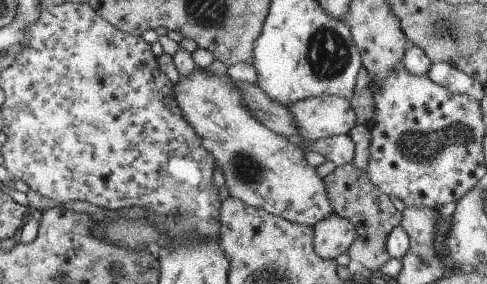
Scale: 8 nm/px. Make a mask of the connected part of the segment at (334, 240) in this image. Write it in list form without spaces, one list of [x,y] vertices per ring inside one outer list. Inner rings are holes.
[[[331,213],[313,225],[313,249],[321,259],[335,260],[355,241],[355,227],[349,220]]]

